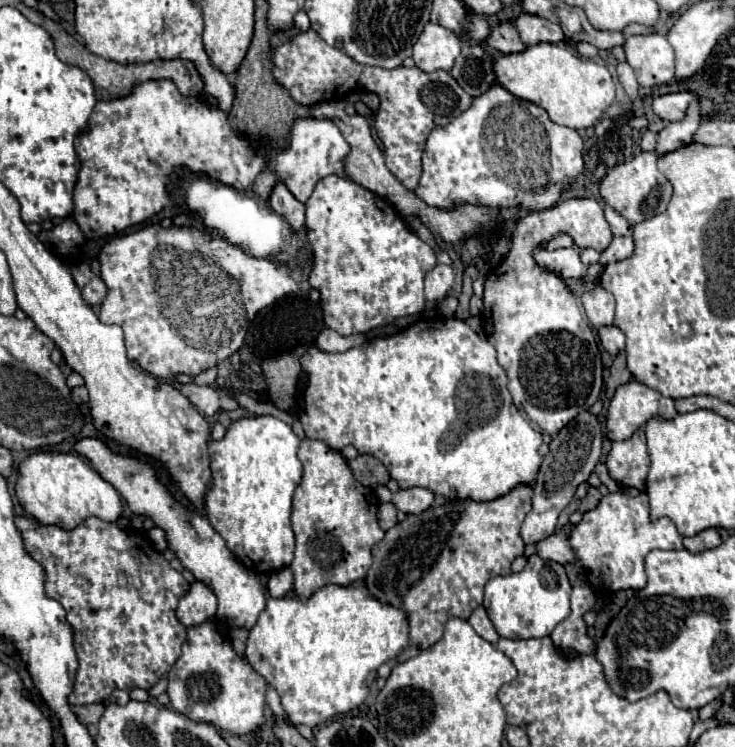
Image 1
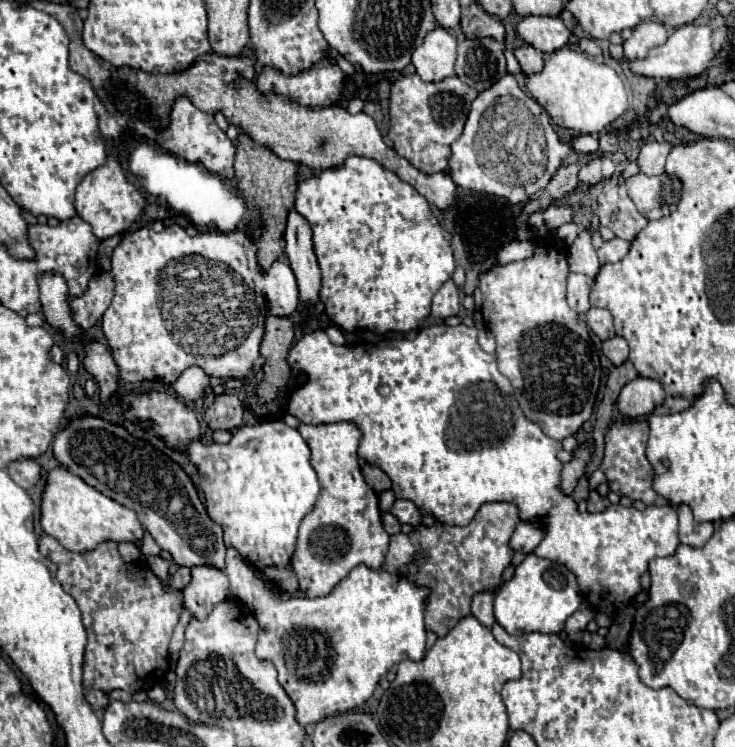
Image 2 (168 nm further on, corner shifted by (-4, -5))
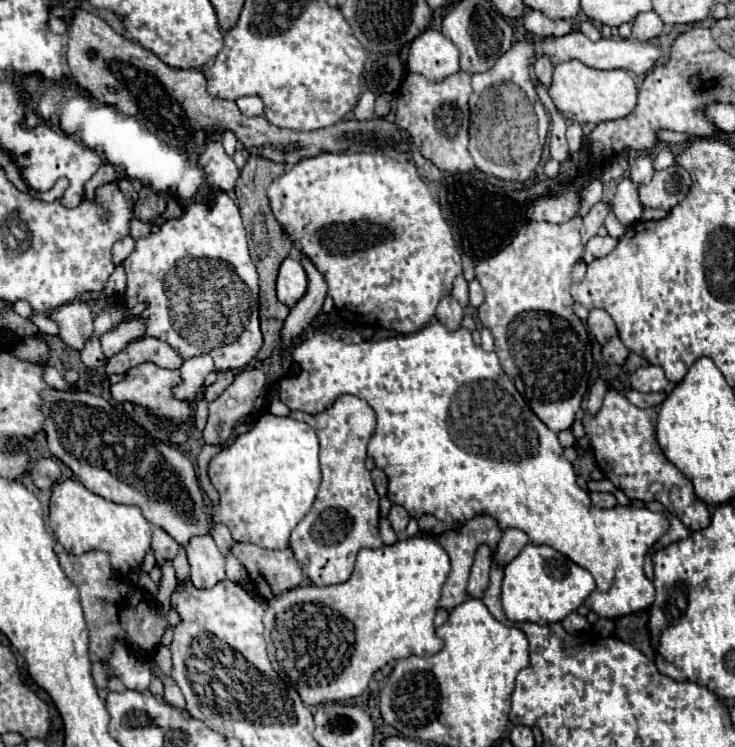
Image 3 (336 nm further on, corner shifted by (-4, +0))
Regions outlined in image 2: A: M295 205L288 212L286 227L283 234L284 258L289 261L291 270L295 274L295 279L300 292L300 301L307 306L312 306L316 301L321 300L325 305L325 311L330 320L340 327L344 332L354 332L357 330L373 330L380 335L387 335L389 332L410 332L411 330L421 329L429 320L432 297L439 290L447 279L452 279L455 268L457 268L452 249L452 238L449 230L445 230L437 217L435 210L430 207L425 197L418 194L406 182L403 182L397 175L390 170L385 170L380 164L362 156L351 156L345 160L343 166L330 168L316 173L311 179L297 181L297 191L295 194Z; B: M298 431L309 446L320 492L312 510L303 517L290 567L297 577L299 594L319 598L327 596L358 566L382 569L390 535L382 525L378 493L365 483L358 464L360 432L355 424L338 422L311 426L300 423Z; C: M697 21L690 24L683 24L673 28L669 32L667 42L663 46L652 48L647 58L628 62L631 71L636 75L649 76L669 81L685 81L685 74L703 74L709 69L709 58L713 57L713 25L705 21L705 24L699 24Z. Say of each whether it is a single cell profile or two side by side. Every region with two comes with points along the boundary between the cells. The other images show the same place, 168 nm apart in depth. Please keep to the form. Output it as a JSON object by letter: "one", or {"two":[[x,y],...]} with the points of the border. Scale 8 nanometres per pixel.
{"A":{"two":[[294,206],[311,228],[314,254],[321,276],[318,292],[319,299]]},"B":"one","C":"one"}

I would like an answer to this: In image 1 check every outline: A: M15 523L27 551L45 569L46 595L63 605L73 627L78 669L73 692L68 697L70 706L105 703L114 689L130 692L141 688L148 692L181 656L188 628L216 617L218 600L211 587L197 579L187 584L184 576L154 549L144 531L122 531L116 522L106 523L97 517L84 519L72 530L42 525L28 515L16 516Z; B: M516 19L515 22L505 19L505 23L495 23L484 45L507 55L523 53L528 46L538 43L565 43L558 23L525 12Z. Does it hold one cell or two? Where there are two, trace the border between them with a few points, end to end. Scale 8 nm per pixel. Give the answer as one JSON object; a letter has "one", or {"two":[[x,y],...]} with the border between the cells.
{"A":{"two":[[190,585],[178,599],[175,610],[176,618],[184,626],[188,627]]},"B":{"two":[[514,22],[513,25],[519,37],[528,45]]}}

